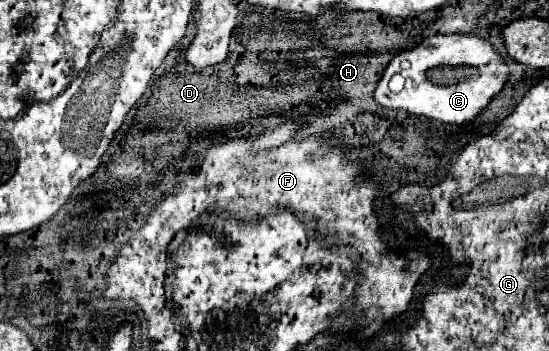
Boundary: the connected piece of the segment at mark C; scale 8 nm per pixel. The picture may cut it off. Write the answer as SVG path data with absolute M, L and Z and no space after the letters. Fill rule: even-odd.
M435 35L425 39L421 45L417 45L415 49L409 51L401 51L393 57L393 61L387 65L377 89L375 89L375 101L387 109L403 109L409 113L417 113L417 115L425 115L443 123L451 123L451 125L467 125L471 121L475 121L483 109L491 103L491 99L503 91L505 83L509 81L511 71L505 65L503 57L493 49L493 45L479 37L479 35ZM399 73L405 77L405 87L399 93L389 91L387 83L389 79Z

